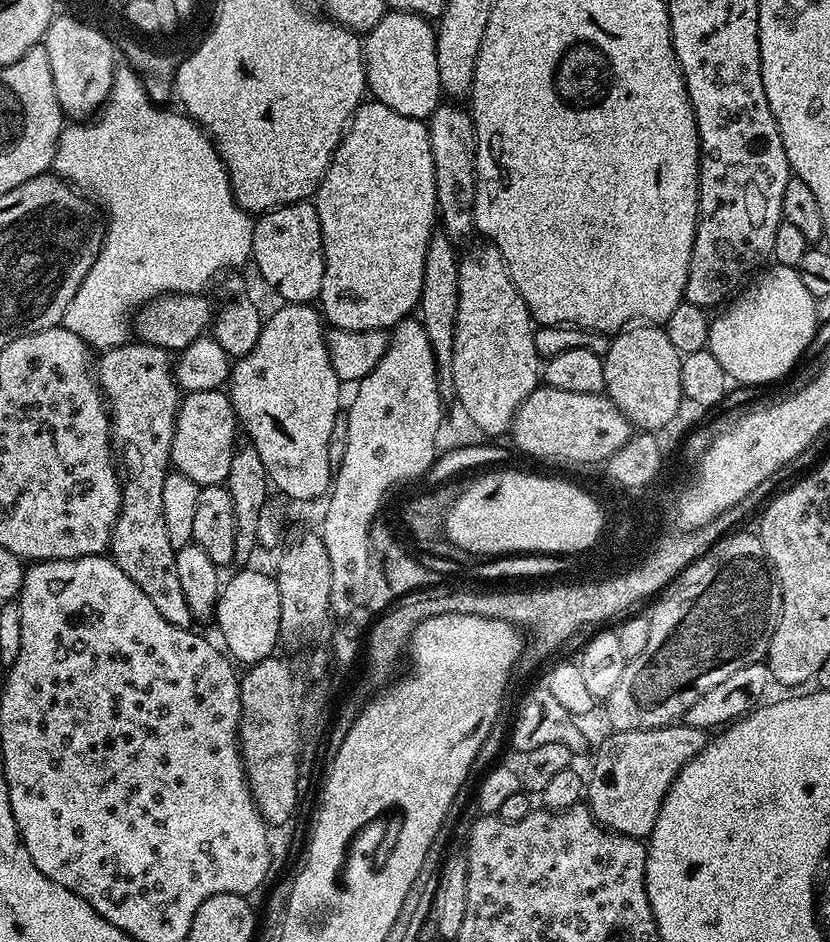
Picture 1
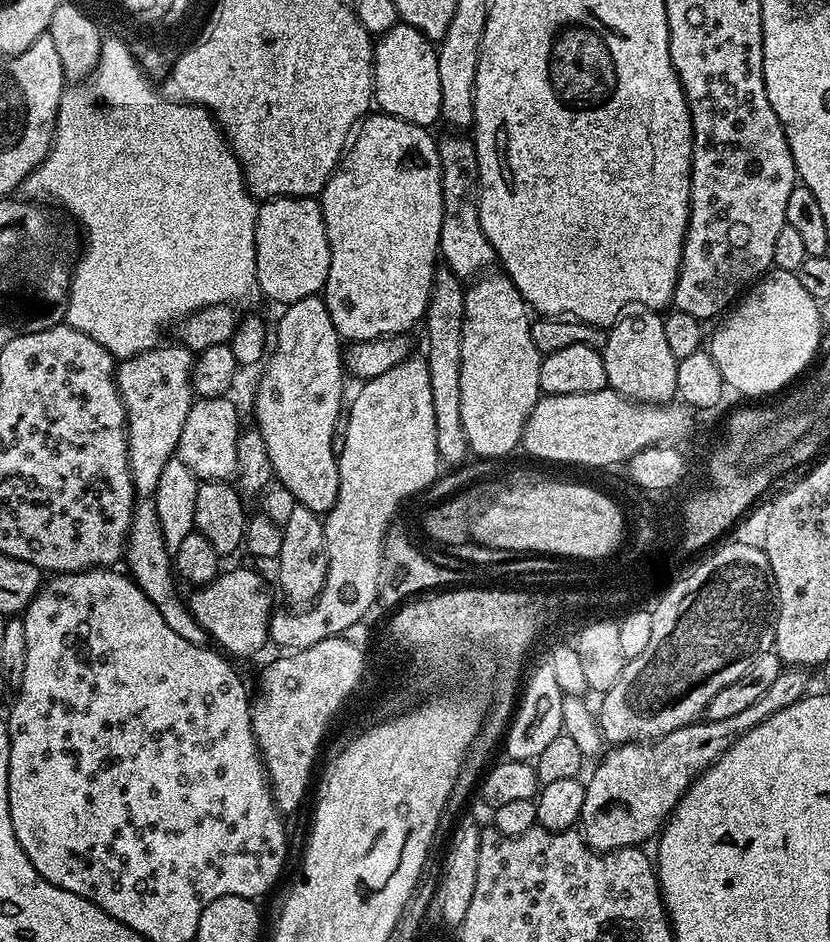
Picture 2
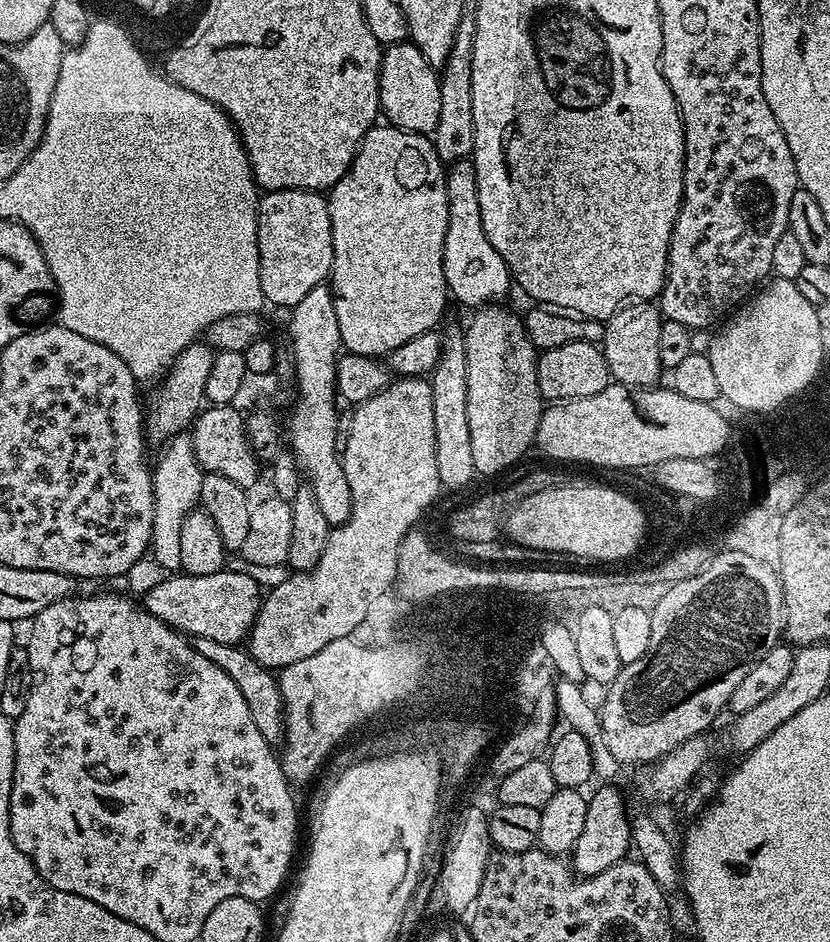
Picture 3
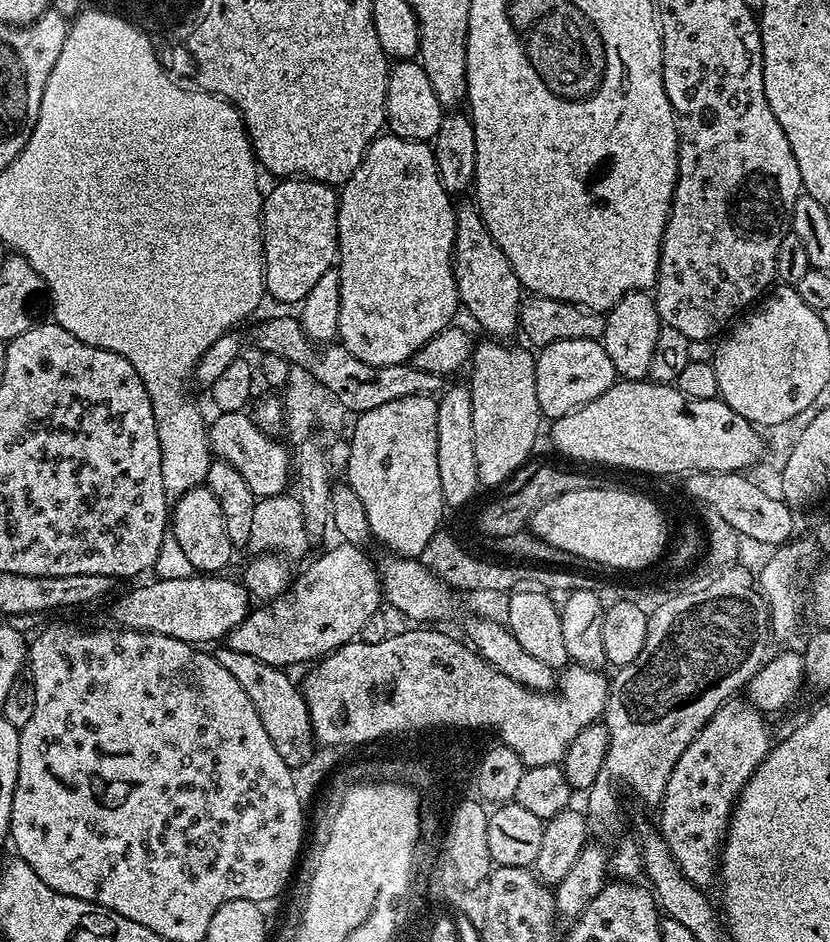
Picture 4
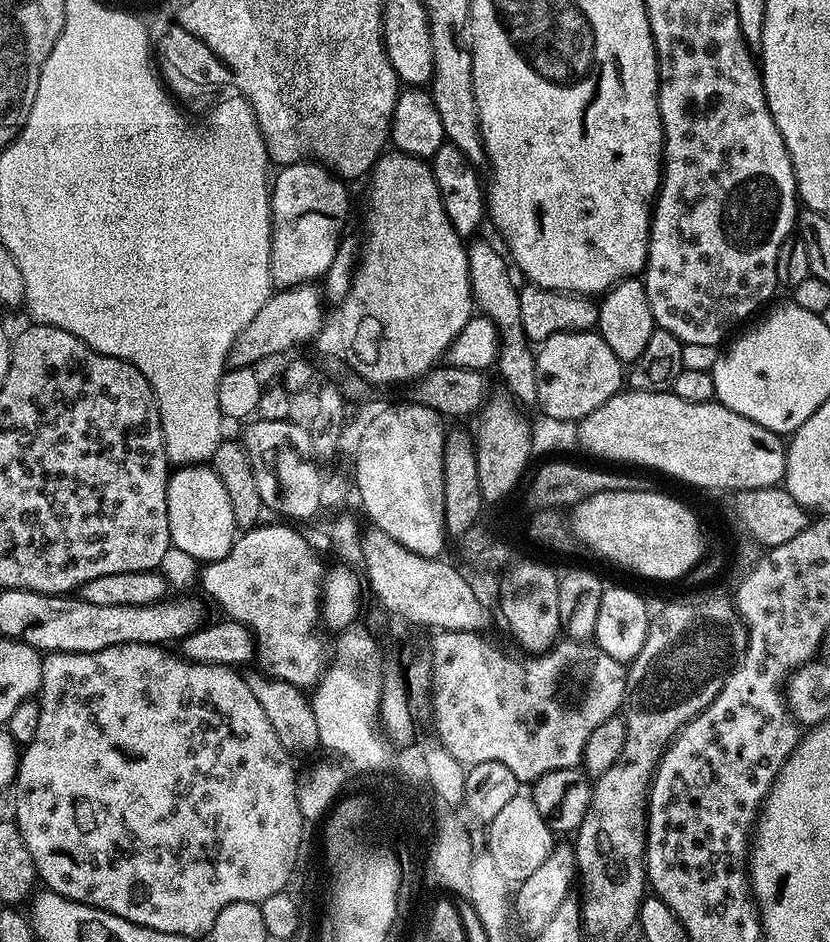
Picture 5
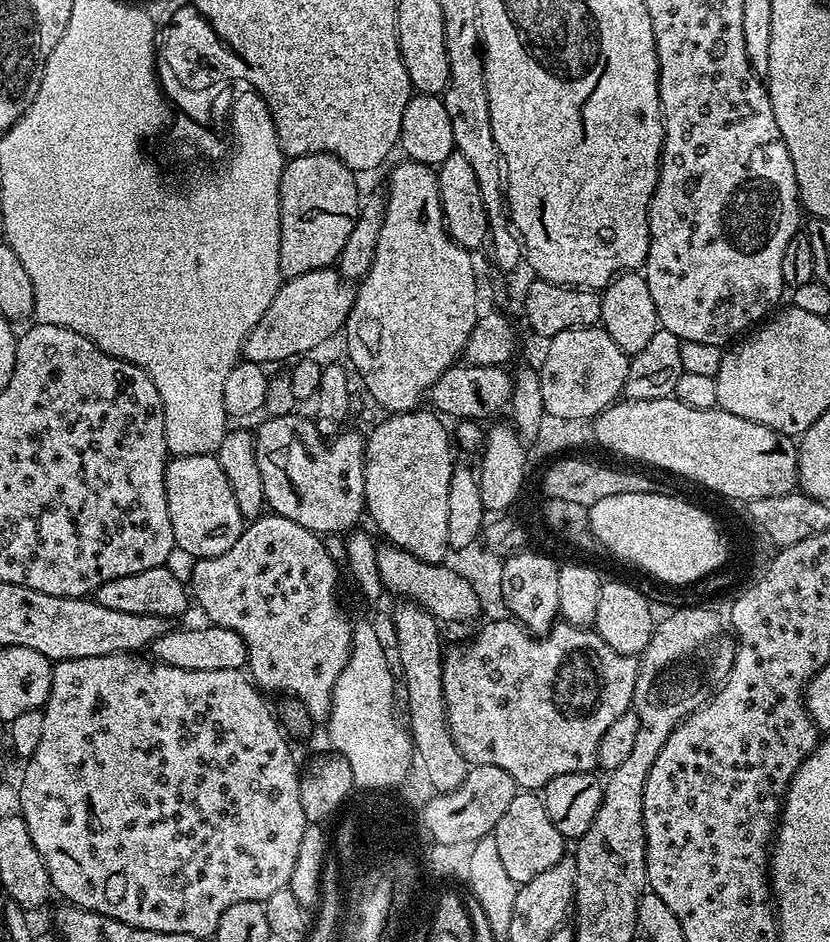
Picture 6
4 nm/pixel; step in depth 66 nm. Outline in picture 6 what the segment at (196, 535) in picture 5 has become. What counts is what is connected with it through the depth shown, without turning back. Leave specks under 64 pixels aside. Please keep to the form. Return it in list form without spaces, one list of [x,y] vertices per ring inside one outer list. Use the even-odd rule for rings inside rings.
[[[215,455],[210,456],[172,456],[164,466],[166,482],[166,506],[170,510],[170,526],[174,526],[176,548],[179,551],[197,558],[207,558],[226,554],[234,542],[243,534],[246,521],[238,510],[238,502],[234,502],[234,490],[230,490],[230,482],[226,474],[222,474],[222,466]]]

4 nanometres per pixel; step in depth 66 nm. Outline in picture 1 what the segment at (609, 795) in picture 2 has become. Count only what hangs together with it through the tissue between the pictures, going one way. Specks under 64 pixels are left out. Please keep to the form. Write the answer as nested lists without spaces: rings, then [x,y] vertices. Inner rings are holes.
[[[683,722],[664,728],[609,733],[596,748],[596,765],[592,777],[589,775],[586,780],[586,806],[600,827],[624,836],[647,838],[680,767],[702,751],[709,733]]]

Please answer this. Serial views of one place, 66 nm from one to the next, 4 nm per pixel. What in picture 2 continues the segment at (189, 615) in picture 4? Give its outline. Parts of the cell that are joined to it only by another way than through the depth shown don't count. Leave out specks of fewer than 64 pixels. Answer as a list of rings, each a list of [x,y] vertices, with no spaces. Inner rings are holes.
[[[236,568],[233,572],[221,571],[216,579],[197,587],[186,603],[192,617],[208,631],[209,637],[229,657],[252,656],[269,643],[268,622],[272,619],[274,605],[268,593],[268,584],[252,568]]]

